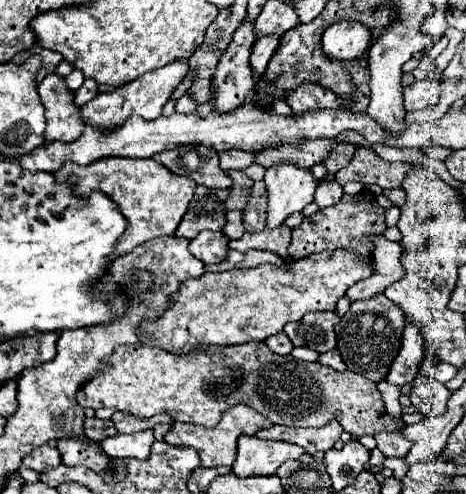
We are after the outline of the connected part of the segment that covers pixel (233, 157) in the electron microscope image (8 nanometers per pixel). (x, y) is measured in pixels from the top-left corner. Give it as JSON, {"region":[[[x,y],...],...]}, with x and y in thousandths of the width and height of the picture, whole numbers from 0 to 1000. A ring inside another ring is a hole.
{"region":[[[479,306],[470,310],[470,338],[479,346],[491,346],[491,342],[526,342],[543,330],[543,310],[530,310],[530,306]]]}

